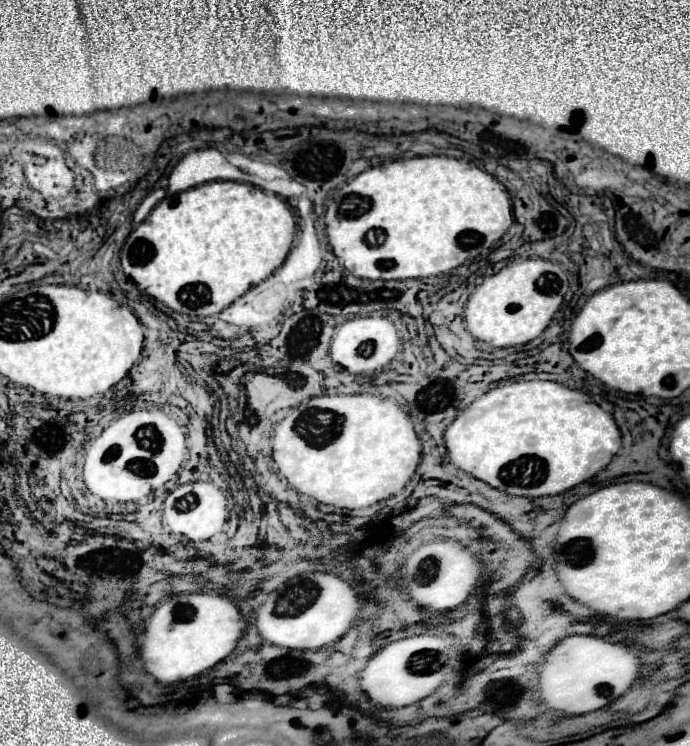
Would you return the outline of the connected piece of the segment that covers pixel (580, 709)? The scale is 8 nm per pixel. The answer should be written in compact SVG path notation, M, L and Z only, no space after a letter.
M566 636L548 654L540 668L538 690L550 710L578 716L600 710L622 696L638 678L640 660L626 644L606 642L598 636Z

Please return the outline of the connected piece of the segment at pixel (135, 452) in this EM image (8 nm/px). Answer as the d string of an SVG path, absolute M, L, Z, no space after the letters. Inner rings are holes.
M132 410L110 422L84 454L86 488L102 500L134 502L164 486L186 458L184 428L164 410Z

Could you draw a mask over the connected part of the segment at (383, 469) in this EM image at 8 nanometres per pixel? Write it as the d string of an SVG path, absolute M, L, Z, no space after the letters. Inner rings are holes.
M372 394L310 398L276 424L272 442L272 458L294 490L348 510L366 508L402 492L422 452L410 416L390 398Z

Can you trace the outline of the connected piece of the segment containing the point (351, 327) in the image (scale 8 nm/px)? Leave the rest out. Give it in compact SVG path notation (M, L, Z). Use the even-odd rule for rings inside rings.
M360 316L344 320L336 326L334 338L330 344L330 356L336 364L350 370L352 374L372 374L384 370L390 360L396 356L400 338L396 326L386 316Z

